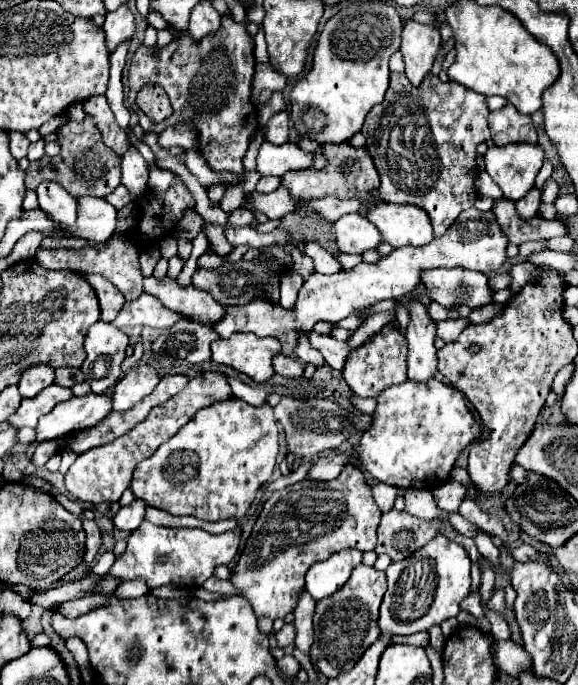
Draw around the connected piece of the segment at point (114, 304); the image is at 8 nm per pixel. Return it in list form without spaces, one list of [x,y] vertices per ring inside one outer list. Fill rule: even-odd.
[[[82,274],[82,276],[96,290],[96,296],[100,302],[100,312],[102,312],[100,318],[104,322],[112,322],[124,304],[124,296],[120,296],[118,288],[114,288],[106,278],[102,278],[98,274]]]

